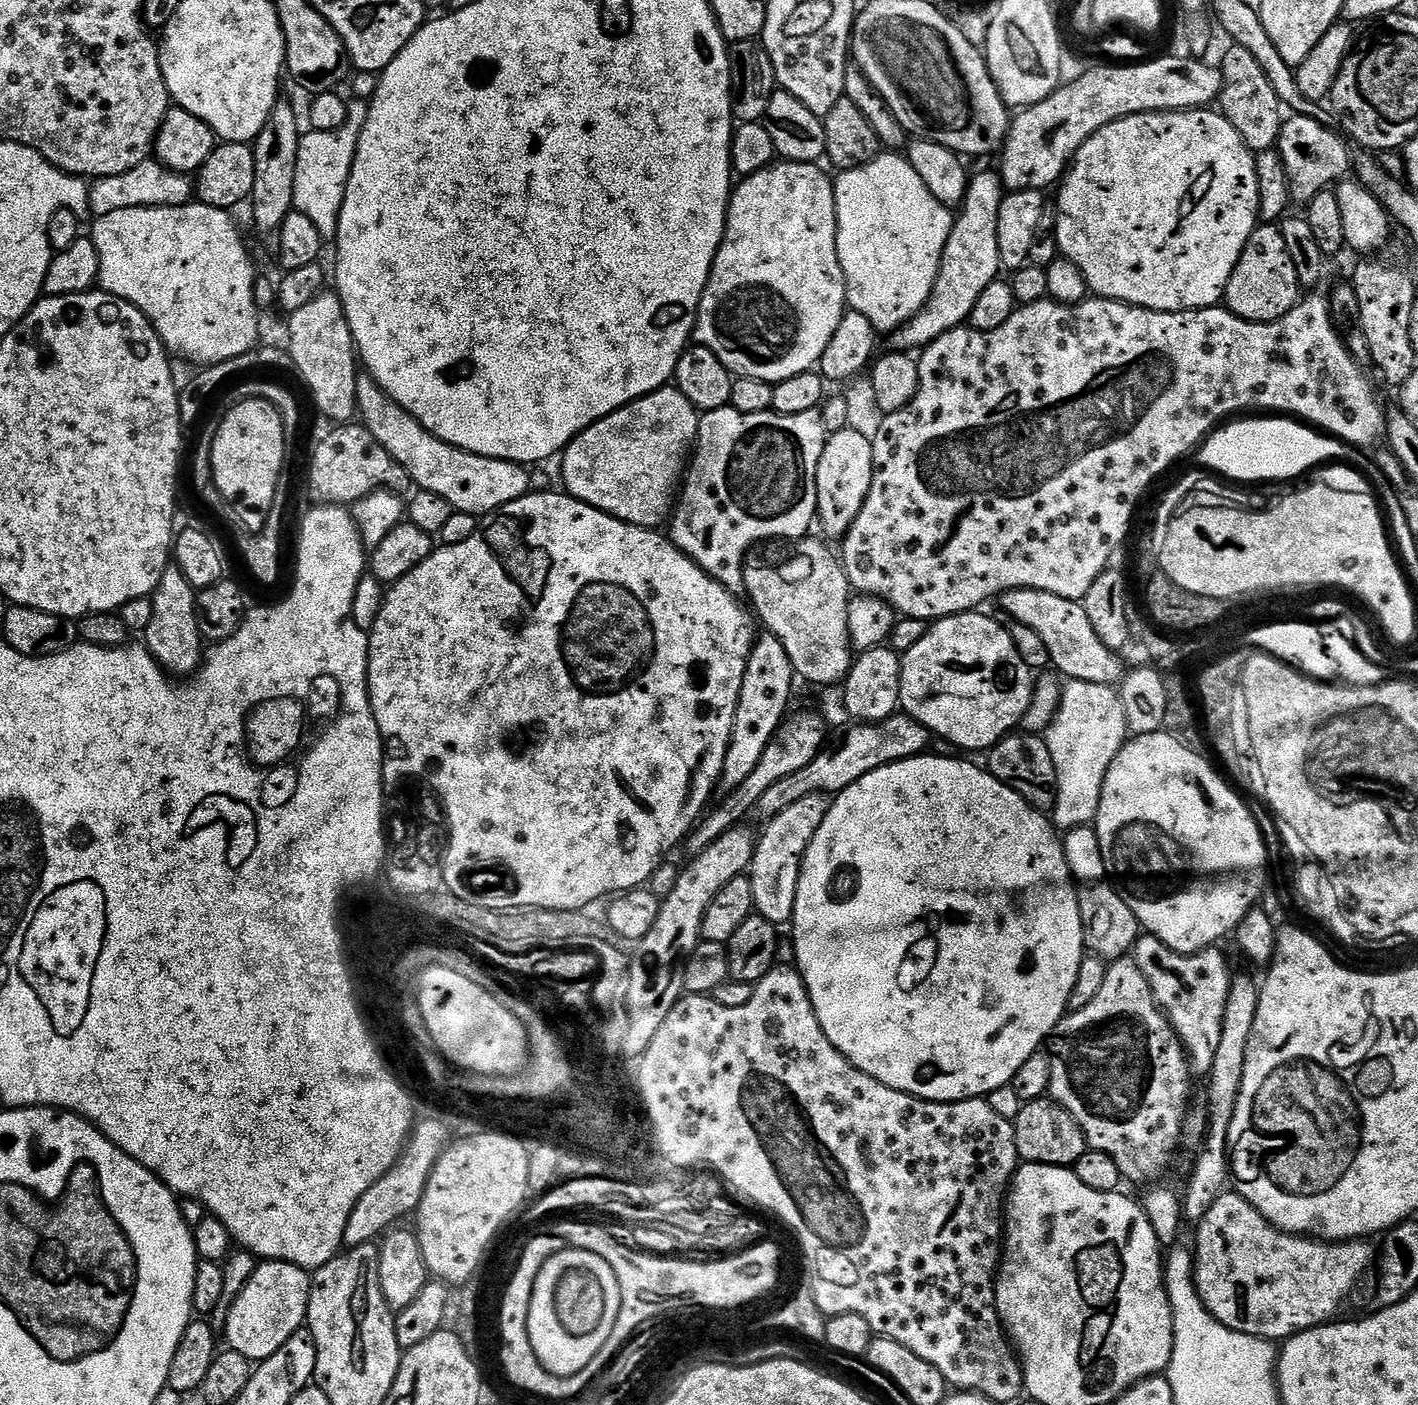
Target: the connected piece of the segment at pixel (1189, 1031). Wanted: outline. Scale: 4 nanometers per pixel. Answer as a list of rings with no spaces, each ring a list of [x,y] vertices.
[[[1142,934],[1136,939],[1136,945],[1130,953],[1138,970],[1146,974],[1146,982],[1150,982],[1150,990],[1157,1004],[1172,1023],[1193,1073],[1201,1078],[1211,1073],[1214,1054],[1218,1054],[1222,1018],[1226,1014],[1226,1002],[1234,975],[1234,968],[1228,965],[1227,958],[1220,950],[1213,946],[1205,952],[1178,954],[1158,938]]]

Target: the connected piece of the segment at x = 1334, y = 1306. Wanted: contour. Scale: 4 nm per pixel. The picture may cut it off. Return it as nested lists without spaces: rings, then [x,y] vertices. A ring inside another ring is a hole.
[[[1225,1190],[1221,1192],[1218,1199],[1206,1210],[1206,1214],[1195,1225],[1196,1244],[1194,1243],[1194,1263],[1192,1265],[1192,1282],[1201,1302],[1206,1306],[1206,1310],[1217,1320],[1235,1332],[1250,1334],[1251,1336],[1260,1336],[1263,1340],[1273,1342],[1283,1342],[1304,1332],[1307,1328],[1316,1328],[1320,1324],[1326,1324],[1337,1319],[1336,1311],[1339,1310],[1340,1304],[1348,1300],[1348,1295],[1355,1290],[1360,1284],[1360,1279],[1364,1275],[1369,1275],[1370,1269],[1374,1264],[1374,1248],[1371,1248],[1367,1239],[1362,1240],[1342,1240],[1339,1242],[1329,1242],[1327,1240],[1318,1240],[1306,1236],[1294,1236],[1290,1232],[1283,1232],[1280,1228],[1273,1226],[1246,1198],[1242,1198],[1234,1190]]]

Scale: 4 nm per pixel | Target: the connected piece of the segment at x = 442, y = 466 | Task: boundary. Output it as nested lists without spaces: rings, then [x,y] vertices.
[[[367,374],[357,375],[356,378],[356,411],[359,423],[370,430],[386,454],[390,454],[390,458],[394,458],[394,462],[406,470],[409,481],[416,488],[430,490],[446,498],[455,511],[483,518],[497,508],[527,496],[531,489],[532,478],[525,465],[470,454],[442,442],[430,434],[422,422],[402,410],[402,406],[398,406],[398,402],[394,402],[394,398],[390,398],[390,394],[386,394],[386,390],[382,390],[382,386],[378,386],[378,382]]]

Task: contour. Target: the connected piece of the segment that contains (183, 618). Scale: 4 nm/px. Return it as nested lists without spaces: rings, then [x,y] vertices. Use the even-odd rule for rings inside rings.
[[[170,566],[162,574],[162,580],[158,582],[150,597],[150,626],[146,626],[142,640],[149,654],[159,662],[161,668],[176,678],[195,673],[202,660],[202,637],[196,617],[196,593],[197,589],[192,588],[190,582],[186,582],[186,574],[182,574],[180,568]]]

